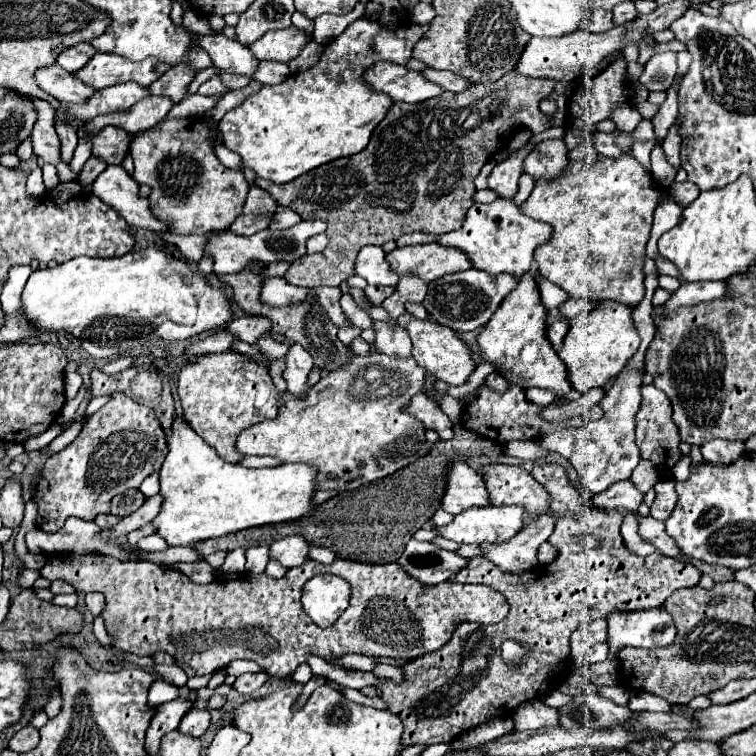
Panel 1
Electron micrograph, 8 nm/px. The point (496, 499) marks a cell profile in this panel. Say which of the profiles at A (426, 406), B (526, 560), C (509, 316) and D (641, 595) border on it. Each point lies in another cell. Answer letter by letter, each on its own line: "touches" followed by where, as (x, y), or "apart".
A: apart
B: touches (537, 518)
C: apart
D: touches (543, 487)

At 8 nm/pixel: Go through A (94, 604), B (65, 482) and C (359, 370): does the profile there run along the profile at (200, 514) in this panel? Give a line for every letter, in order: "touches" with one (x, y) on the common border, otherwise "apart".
A: apart
B: touches (167, 452)
C: touches (309, 465)

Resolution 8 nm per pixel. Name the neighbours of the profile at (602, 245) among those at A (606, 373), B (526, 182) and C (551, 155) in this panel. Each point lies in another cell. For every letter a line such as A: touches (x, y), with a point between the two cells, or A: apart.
A: touches (616, 302)
B: touches (528, 195)
C: touches (555, 176)

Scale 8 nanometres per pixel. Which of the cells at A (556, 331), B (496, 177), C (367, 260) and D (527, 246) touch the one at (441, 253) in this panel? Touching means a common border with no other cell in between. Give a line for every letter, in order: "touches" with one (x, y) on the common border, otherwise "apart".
A: apart
B: apart
C: touches (388, 267)
D: touches (455, 249)

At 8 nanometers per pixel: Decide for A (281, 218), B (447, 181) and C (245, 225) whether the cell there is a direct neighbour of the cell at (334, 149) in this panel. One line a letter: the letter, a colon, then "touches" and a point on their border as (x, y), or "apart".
A: apart
B: touches (330, 161)
C: touches (250, 168)

